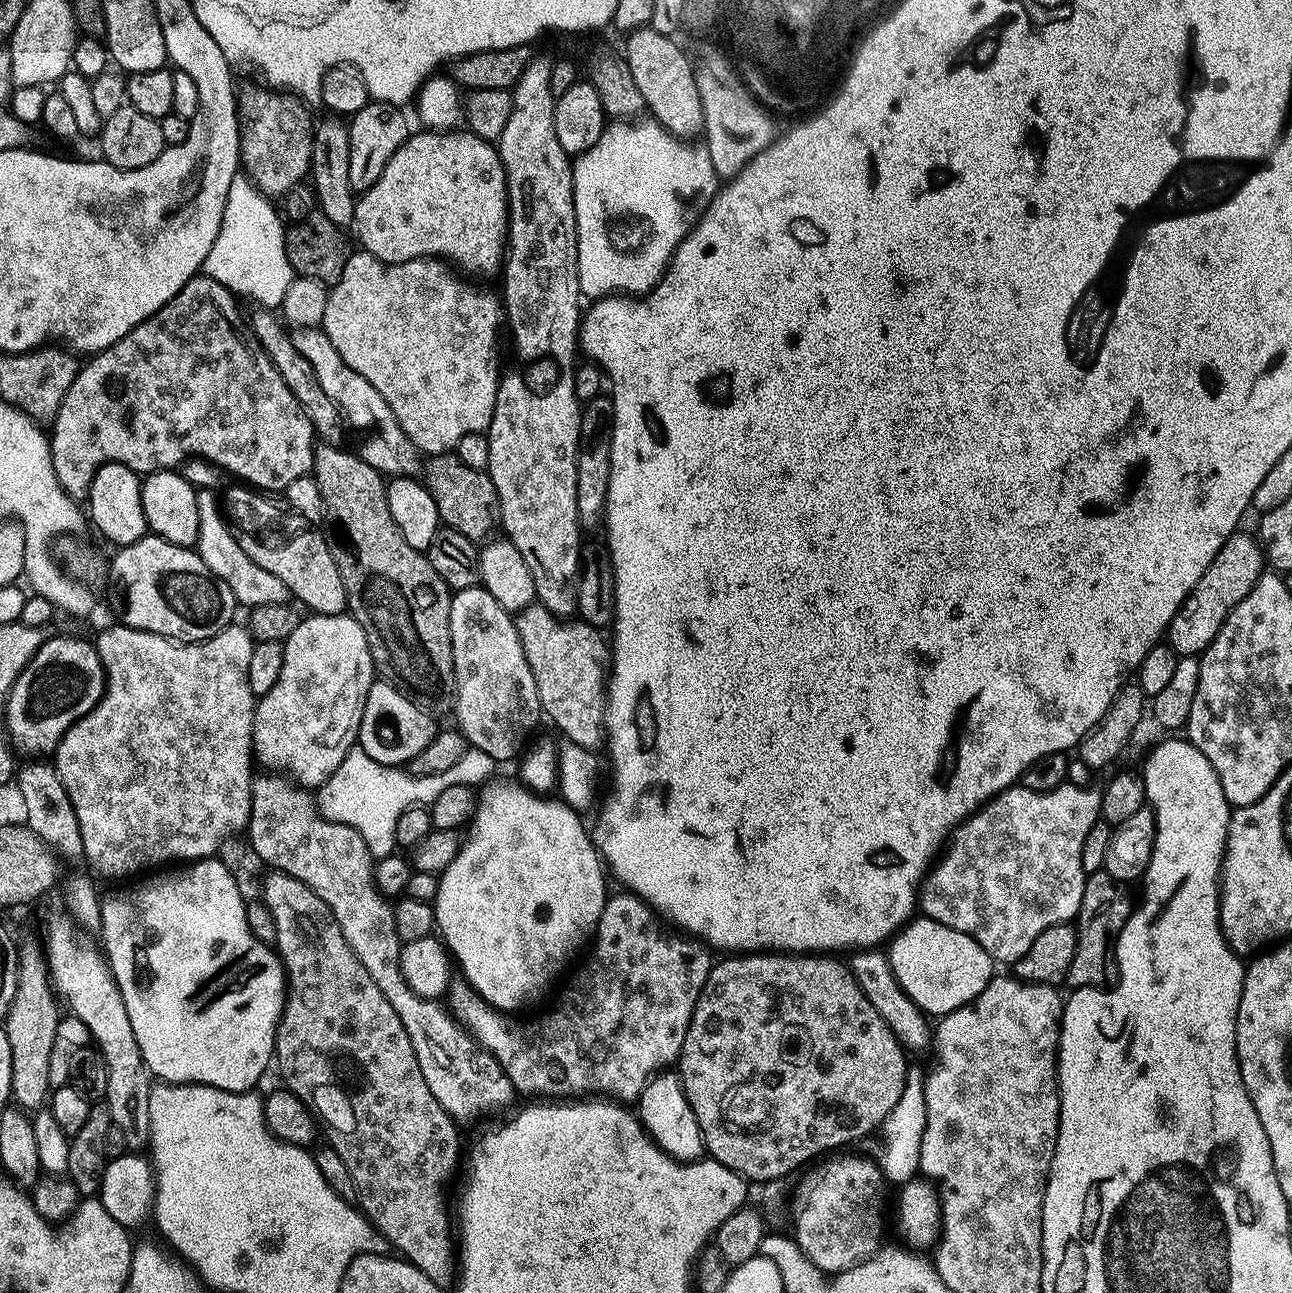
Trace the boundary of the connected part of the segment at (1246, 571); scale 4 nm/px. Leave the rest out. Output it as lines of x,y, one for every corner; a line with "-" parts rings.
1244,530
1233,532
1227,542
1214,554
1214,562
1206,566
1206,574
1198,578
1194,590
1182,602
1180,609
1174,614
1166,633
1166,644
1177,652
1177,657
1199,657
1214,642
1218,630
1222,630
1222,622
1254,590
1260,577
1266,572
1266,557
1263,547
1255,535
1247,536

